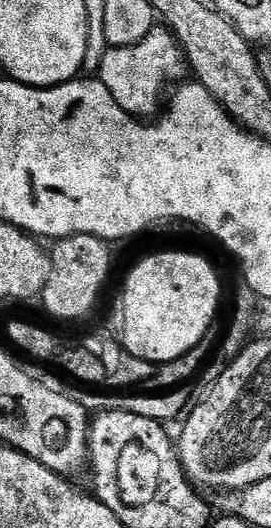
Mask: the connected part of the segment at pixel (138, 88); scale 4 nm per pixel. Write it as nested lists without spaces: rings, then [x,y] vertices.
[[[156,27],[151,33],[144,35],[140,43],[132,47],[107,48],[96,77],[104,83],[104,87],[108,87],[112,99],[116,99],[116,103],[123,111],[132,117],[150,119],[163,108],[162,92],[165,91],[166,84],[174,80],[177,82],[182,69],[184,73],[182,46],[169,29]]]

